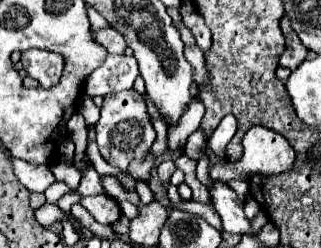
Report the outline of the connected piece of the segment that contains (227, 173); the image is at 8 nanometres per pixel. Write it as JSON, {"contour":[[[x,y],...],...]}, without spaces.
{"contour":[[[259,125],[251,127],[243,137],[243,147],[245,147],[245,151],[243,151],[241,161],[237,161],[237,163],[219,161],[219,163],[213,163],[209,167],[209,177],[211,179],[223,179],[223,181],[235,179],[235,181],[231,181],[227,185],[231,189],[235,189],[241,199],[249,193],[249,183],[247,183],[249,177],[253,177],[253,175],[277,175],[277,173],[283,173],[289,167],[293,167],[293,161],[295,161],[293,147],[289,145],[289,141],[283,135],[279,135],[279,133],[275,133],[275,131],[267,129],[267,127],[259,127]]]}

